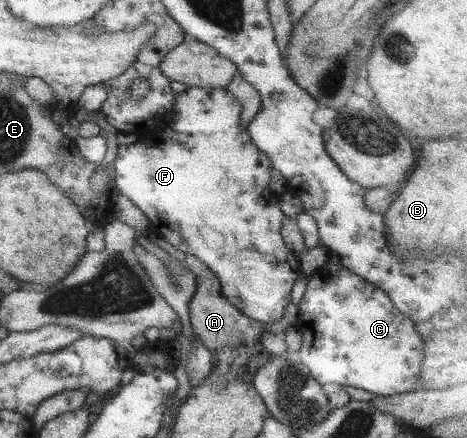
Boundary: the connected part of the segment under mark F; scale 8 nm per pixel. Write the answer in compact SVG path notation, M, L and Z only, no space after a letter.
M188 86L180 93L175 93L173 97L173 106L171 113L171 124L163 130L161 136L149 142L129 143L128 145L117 145L117 153L113 160L110 169L113 183L117 193L127 197L139 210L147 217L149 221L148 231L155 233L159 238L163 238L164 242L171 244L176 251L189 254L197 258L209 271L211 271L220 284L220 293L223 298L231 306L239 309L241 314L247 318L253 318L259 324L267 326L273 325L280 320L285 306L290 303L290 292L293 288L295 280L300 275L298 264L298 256L291 250L285 248L279 229L283 222L284 215L279 210L280 195L275 195L269 189L269 178L271 178L271 161L266 154L263 154L251 142L250 136L245 129L240 125L240 114L242 111L241 105L236 98L233 98L224 88L208 87L208 86Z

